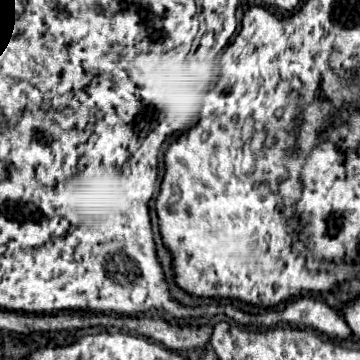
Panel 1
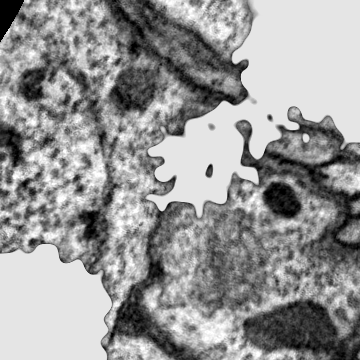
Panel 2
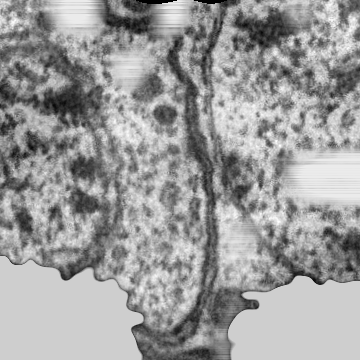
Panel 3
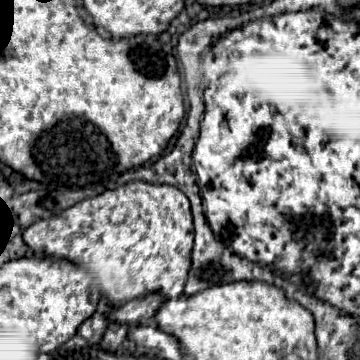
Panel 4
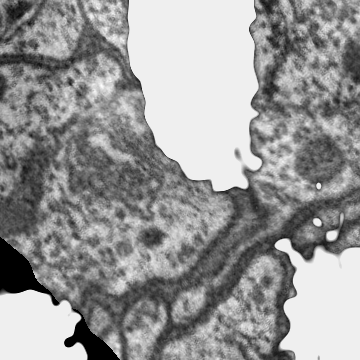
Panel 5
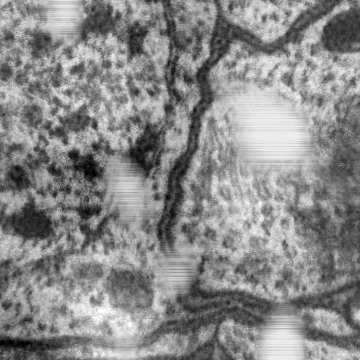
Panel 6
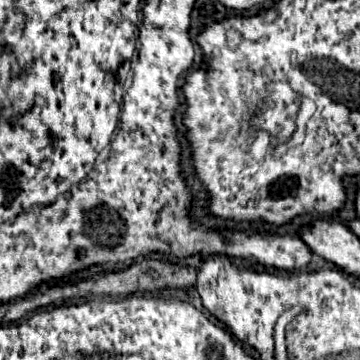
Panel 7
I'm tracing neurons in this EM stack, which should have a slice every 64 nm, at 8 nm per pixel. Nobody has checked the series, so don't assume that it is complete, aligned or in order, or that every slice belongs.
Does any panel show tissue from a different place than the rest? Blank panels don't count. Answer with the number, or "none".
4

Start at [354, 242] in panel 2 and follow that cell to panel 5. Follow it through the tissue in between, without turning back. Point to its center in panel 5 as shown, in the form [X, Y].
[100, 319]

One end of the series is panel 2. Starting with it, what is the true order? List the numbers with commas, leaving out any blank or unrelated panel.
2, 7, 5, 6, 1, 3

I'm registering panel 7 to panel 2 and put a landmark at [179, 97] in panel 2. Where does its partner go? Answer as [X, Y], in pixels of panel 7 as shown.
[149, 235]

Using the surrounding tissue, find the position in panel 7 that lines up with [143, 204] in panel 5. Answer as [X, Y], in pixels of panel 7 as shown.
[272, 159]

